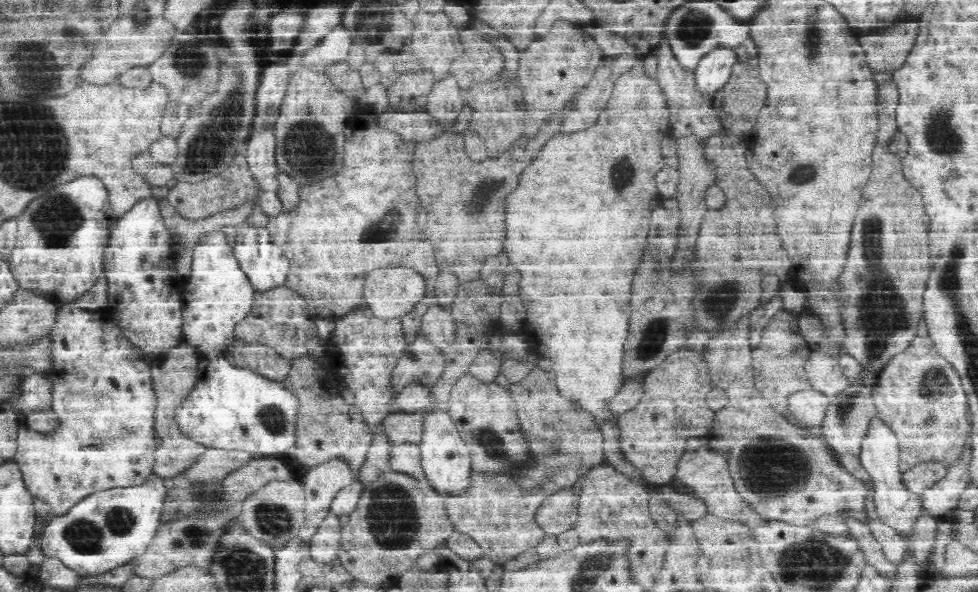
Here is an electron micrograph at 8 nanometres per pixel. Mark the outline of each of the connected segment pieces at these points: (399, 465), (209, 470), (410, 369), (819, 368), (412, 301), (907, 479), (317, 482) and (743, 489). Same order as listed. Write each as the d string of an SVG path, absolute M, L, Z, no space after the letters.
M405 442L393 445L388 456L388 463L393 472L407 474L416 480L424 478L419 443Z
M212 448L190 470L184 472L184 476L191 483L223 481L229 474L240 470L256 458L259 458L256 453L250 451Z
M420 332L406 345L398 359L392 374L392 385L398 392L414 381L430 387L438 380L444 362L446 358L440 348Z
M812 352L812 358L806 362L806 370L813 388L831 398L842 394L853 384L840 368L838 359L821 352Z
M386 266L386 268L376 268L366 276L366 290L364 290L364 300L368 300L368 308L374 310L376 316L382 319L394 318L394 316L404 317L408 312L412 312L420 300L424 300L424 290L426 290L426 280L424 276L406 266Z
M940 459L924 461L902 472L901 481L908 489L921 496L923 491L944 480L948 469L946 462L940 462Z
M330 460L311 467L299 480L306 497L306 521L299 532L302 538L312 538L320 522L332 513L331 504L336 500L340 489L348 486L354 478L347 464L341 460Z
M751 311L740 316L734 324L725 326L720 333L708 340L704 358L710 365L710 378L714 386L728 393L729 406L716 413L712 432L708 434L710 448L726 451L730 454L730 473L738 492L742 494L750 506L762 510L760 516L766 520L786 521L795 525L812 525L822 513L839 512L840 509L866 511L866 502L873 496L876 483L870 479L860 480L850 474L840 464L830 461L813 438L801 434L787 420L774 413L769 402L760 394L756 386L752 350L749 336L751 331Z

